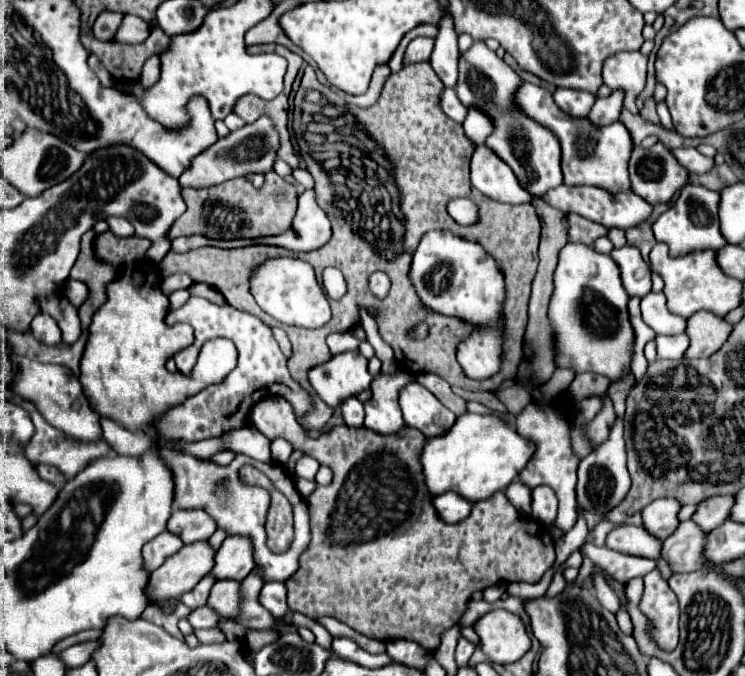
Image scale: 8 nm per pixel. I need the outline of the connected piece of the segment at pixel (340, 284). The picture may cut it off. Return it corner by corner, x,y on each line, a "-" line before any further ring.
326,268
323,271
323,286
327,295
334,300
340,299
346,292
344,277
336,268

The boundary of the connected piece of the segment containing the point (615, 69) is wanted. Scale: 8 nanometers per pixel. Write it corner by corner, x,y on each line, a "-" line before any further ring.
618,52
604,62
604,84
628,90
626,108
634,110
634,98
646,84
646,56
640,52

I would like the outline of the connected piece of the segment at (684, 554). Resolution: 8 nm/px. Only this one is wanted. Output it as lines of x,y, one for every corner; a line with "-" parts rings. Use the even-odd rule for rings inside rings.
680,522
680,526
670,534
664,544
660,558
668,562
672,572
694,572
704,564
702,548
704,548
706,534
692,522

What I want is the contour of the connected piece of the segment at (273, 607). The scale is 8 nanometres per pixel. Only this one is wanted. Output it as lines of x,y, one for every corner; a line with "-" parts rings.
266,582
260,592
260,602
264,608
268,608
274,616
286,616
286,586
284,582

